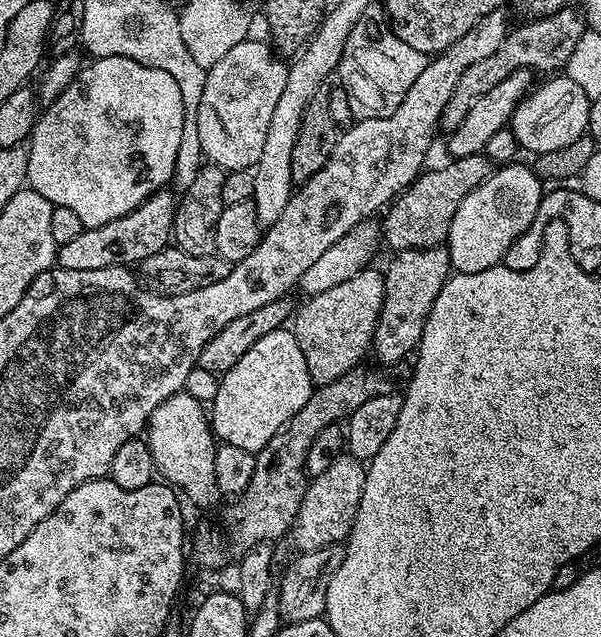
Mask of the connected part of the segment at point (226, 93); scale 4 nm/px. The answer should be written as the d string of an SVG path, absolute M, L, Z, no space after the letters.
M247 40L236 44L236 48L224 52L224 56L206 71L204 96L200 96L198 109L200 148L211 163L225 172L250 170L258 163L268 137L272 112L288 80L287 63L263 42Z

